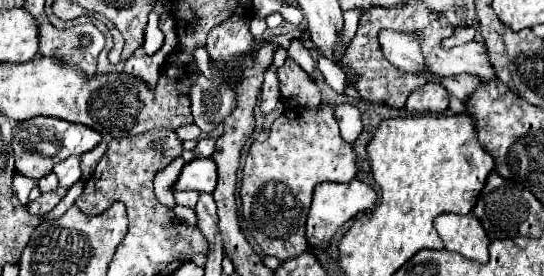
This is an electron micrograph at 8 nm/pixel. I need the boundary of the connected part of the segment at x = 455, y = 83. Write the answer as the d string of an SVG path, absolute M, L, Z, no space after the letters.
M465 74L465 76L453 76L453 78L429 78L431 82L437 82L437 84L443 84L447 88L449 94L461 98L461 100L467 100L467 96L471 96L477 86L481 84L481 78L473 78L473 74Z

